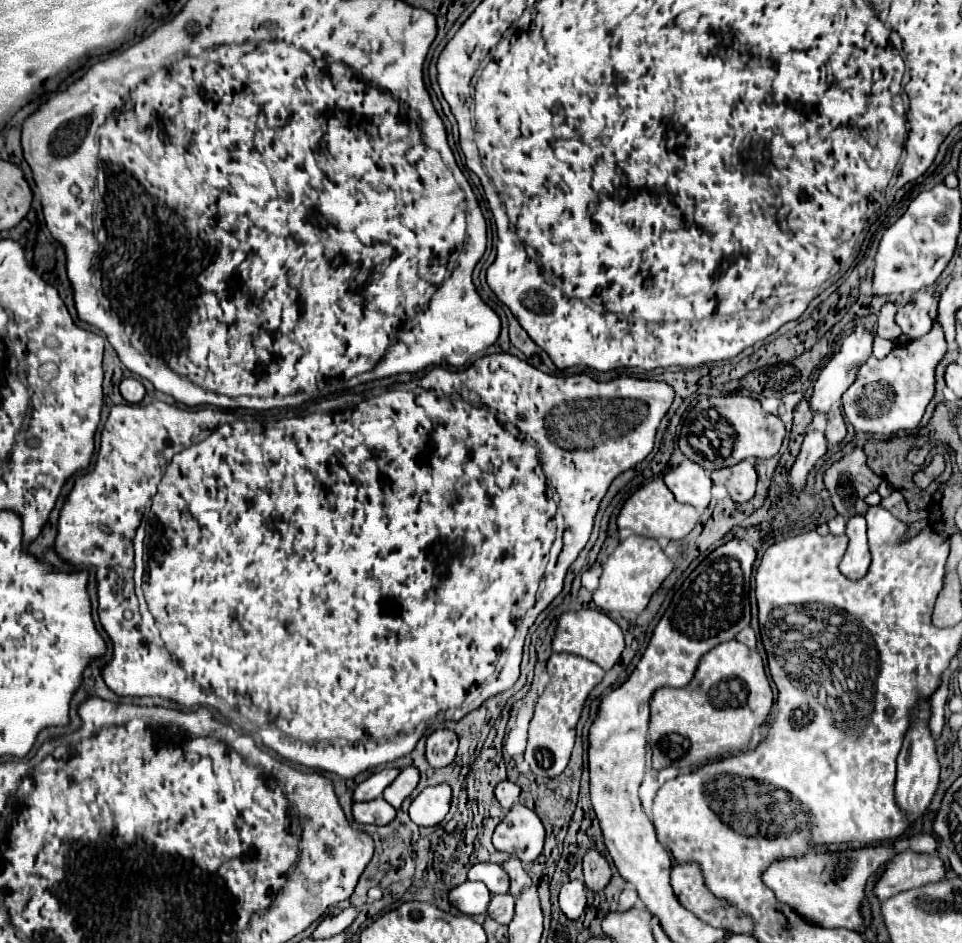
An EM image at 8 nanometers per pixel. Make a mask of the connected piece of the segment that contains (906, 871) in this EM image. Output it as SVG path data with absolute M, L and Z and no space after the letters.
M904 851L890 861L884 875L876 881L874 891L884 901L902 891L918 889L922 885L938 883L944 879L946 879L946 869L938 855Z

